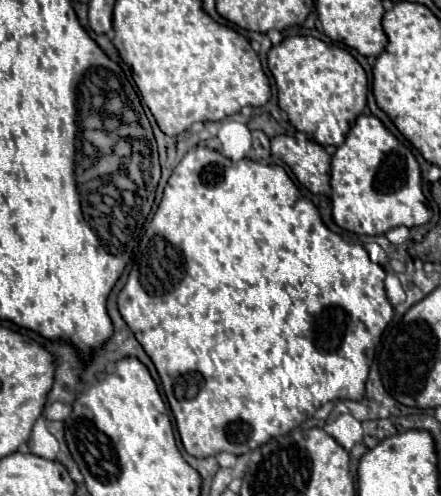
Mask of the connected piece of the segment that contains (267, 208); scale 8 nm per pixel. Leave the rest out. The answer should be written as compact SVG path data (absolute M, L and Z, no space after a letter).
M202 146L192 148L174 168L164 188L162 202L146 230L146 236L140 242L140 256L136 266L138 274L130 274L126 286L118 294L118 310L140 346L144 346L144 352L154 362L182 444L194 458L208 458L220 452L230 452L236 456L246 454L276 436L288 434L304 420L314 416L314 412L326 402L362 400L366 368L370 368L366 366L366 354L370 364L374 360L376 344L380 342L384 328L394 316L394 310L384 292L384 268L374 264L360 244L348 244L342 240L342 236L330 232L322 224L316 206L300 194L282 166L266 166L248 158L232 162L222 154Z

